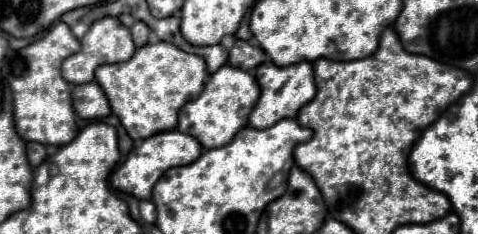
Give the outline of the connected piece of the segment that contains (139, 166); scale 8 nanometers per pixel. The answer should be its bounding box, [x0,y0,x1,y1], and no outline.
[110,130,202,200]

